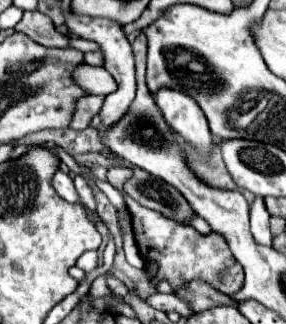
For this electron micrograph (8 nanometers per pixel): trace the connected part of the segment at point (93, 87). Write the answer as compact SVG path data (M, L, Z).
M81 64L81 68L77 68L77 72L73 72L73 80L77 80L79 88L85 88L85 92L89 94L111 94L117 84L113 80L113 76L109 76L109 72L105 72L105 68L101 66L91 66L91 64Z

